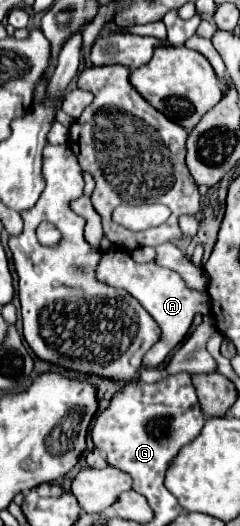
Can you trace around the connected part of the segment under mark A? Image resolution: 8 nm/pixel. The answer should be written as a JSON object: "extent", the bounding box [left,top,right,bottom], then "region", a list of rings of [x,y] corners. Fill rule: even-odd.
{"extent":[96,250,210,368],"region":[[[114,250],[102,252],[102,258],[96,266],[96,278],[100,282],[106,282],[108,286],[126,290],[158,322],[162,336],[160,336],[158,344],[154,344],[144,356],[144,366],[148,366],[148,368],[162,364],[166,360],[166,356],[184,340],[184,336],[188,334],[190,324],[198,312],[202,312],[202,314],[210,312],[210,296],[206,292],[188,288],[178,272],[166,270],[166,268],[156,268],[156,264],[152,264],[152,262],[138,264],[132,260],[130,254],[124,254],[124,252],[114,252]]]}

